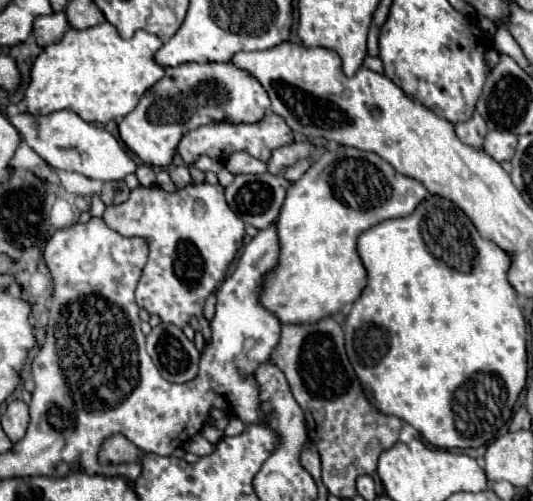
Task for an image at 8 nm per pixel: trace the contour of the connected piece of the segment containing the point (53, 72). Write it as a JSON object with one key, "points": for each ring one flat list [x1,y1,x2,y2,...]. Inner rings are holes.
{"points":[[108,21,90,29,70,27,62,39,44,47,32,67,32,81,26,89,26,105,32,115,48,115,70,109,88,123,108,123,128,115,140,97,164,77,164,67,154,61,162,39,138,31,132,39,122,39]]}

